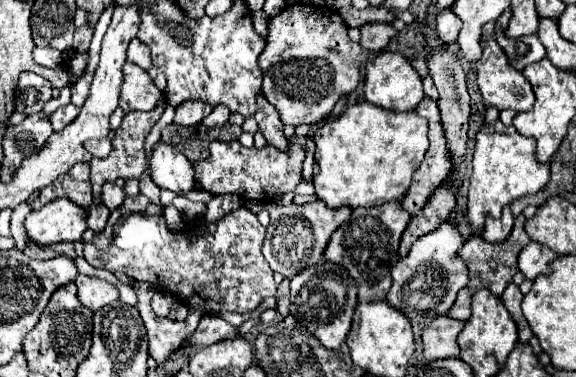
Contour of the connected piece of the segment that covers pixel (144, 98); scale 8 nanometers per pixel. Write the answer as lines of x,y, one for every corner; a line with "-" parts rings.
126,62
122,72
124,82
120,88
120,108
124,112
152,110
156,108
156,104
160,104
160,100
164,100
164,94
154,86
146,70
132,62

